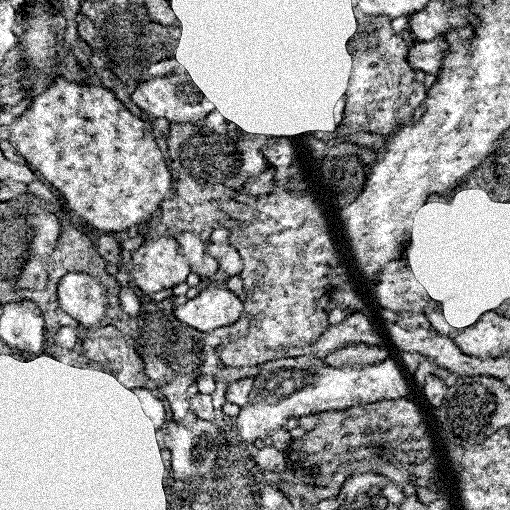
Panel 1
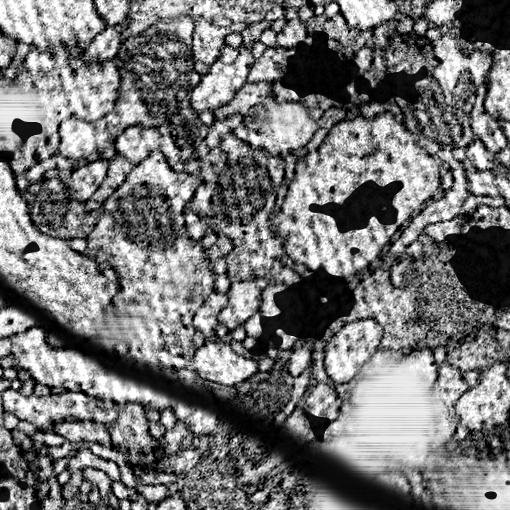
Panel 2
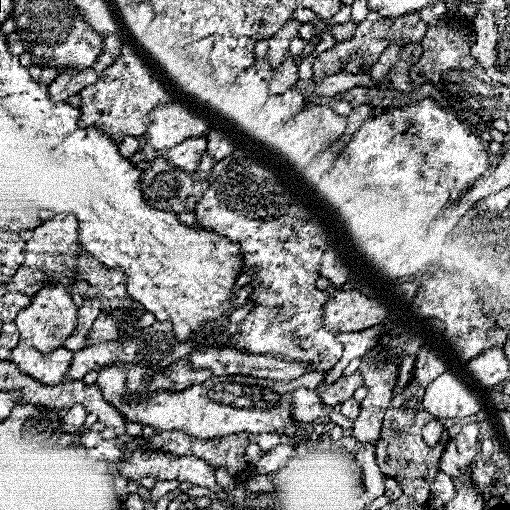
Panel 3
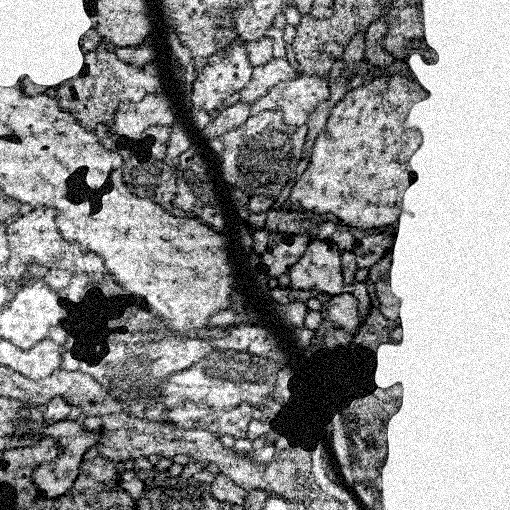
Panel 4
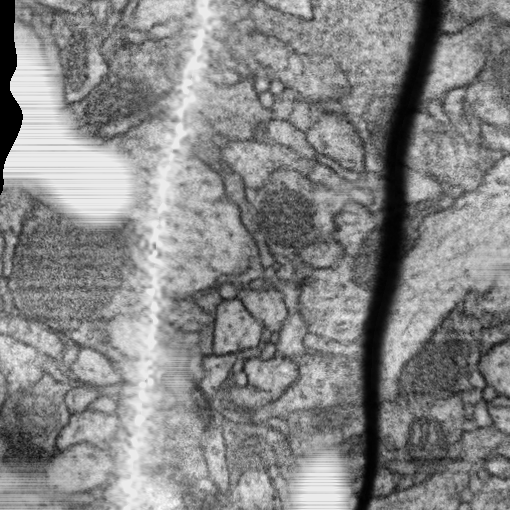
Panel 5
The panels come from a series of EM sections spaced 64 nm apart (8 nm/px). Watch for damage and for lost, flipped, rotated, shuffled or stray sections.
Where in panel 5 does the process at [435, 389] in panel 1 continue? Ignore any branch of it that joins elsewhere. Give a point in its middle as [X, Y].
[498, 467]

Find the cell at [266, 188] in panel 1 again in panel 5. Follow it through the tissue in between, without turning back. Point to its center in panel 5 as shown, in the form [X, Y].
[322, 254]

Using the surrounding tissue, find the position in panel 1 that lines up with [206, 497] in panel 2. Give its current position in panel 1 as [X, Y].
[243, 494]

